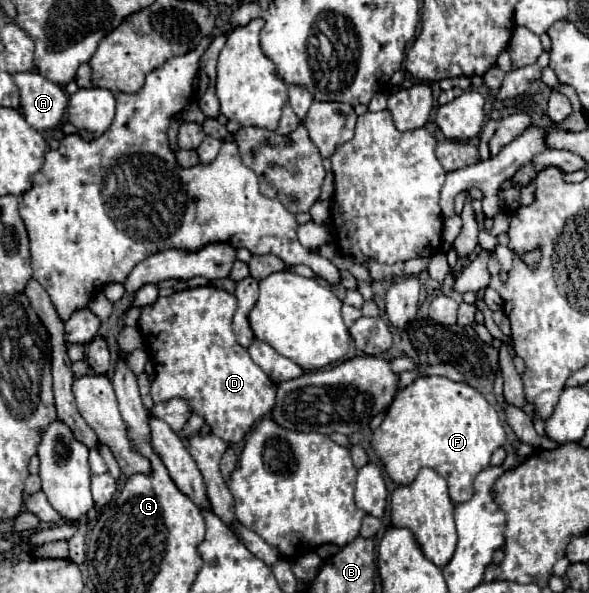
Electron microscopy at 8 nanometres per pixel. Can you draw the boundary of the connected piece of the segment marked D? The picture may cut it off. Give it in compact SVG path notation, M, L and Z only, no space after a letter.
M217 287L183 289L169 297L159 297L155 303L143 307L139 331L147 339L155 359L155 381L151 385L151 397L155 403L183 397L191 399L191 409L205 417L211 433L219 435L227 443L239 443L255 423L259 423L275 405L277 385L265 375L265 371L253 363L247 349L235 343L231 319L237 311L237 297Z

